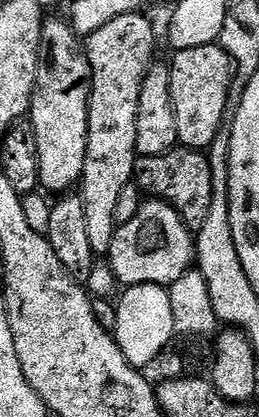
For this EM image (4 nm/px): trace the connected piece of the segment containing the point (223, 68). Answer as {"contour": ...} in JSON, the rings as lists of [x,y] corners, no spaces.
{"contour":[[[219,43],[182,49],[175,56],[170,61],[170,95],[178,142],[185,149],[206,151],[210,143],[214,143],[214,135],[218,135],[218,129],[222,127],[227,92],[230,91],[232,81],[233,61]]]}

